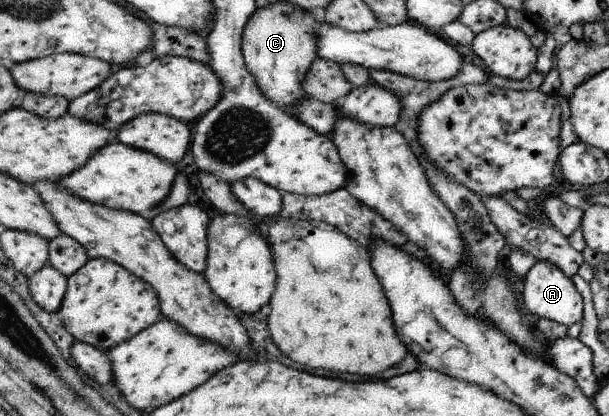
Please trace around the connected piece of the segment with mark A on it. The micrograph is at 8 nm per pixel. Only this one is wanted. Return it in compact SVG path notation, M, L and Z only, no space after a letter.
M536 261L536 265L528 271L525 276L524 291L522 296L524 304L528 311L537 315L539 319L550 319L556 321L566 327L570 327L572 323L582 322L582 297L576 291L574 283L568 279L565 273L562 273L558 266L548 263L548 261Z

